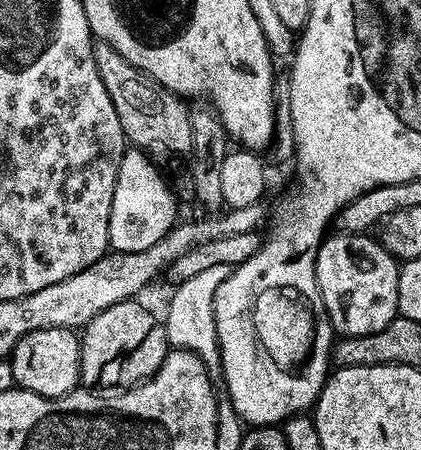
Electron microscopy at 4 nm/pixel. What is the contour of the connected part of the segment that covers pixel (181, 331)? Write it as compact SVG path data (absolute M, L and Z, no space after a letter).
M227 265L213 266L200 271L181 285L172 290L173 298L165 309L165 335L169 339L170 346L178 349L186 349L195 354L210 371L221 368L221 352L217 346L217 332L215 331L215 315L213 314L213 296L219 291L219 283L227 279L231 269Z

